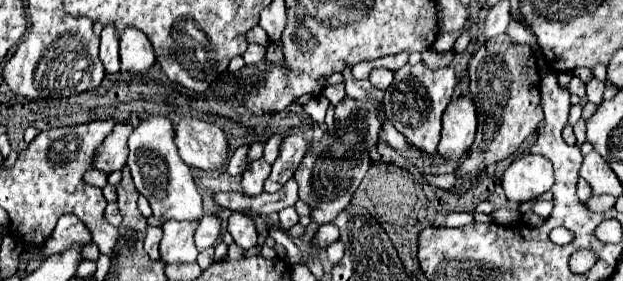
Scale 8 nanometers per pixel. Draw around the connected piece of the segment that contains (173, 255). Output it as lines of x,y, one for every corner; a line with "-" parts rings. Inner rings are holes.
165,221
163,239
159,245
163,263
195,263
199,251
193,243
193,233
199,221

